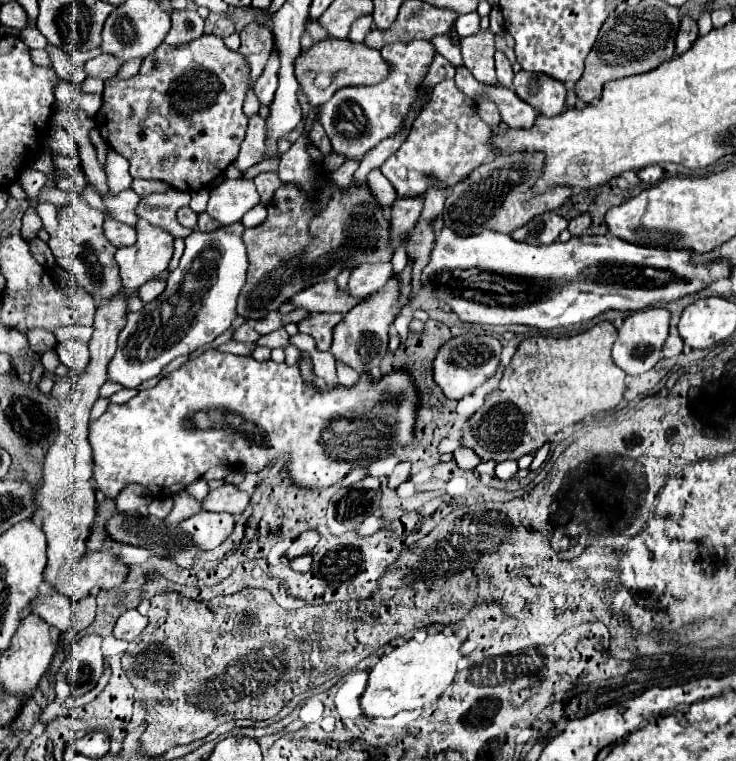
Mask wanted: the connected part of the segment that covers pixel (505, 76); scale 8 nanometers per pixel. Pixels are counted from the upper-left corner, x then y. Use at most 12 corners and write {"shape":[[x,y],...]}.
{"shape":[[504,52],[494,54],[496,74],[504,88],[512,86],[512,66]]}

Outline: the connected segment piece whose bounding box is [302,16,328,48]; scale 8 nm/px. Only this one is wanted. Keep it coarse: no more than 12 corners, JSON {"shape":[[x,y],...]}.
{"shape":[[310,20],[302,36],[302,48],[324,40],[328,32]]}

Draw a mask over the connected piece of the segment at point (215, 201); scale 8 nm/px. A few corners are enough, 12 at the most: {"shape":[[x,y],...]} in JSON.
{"shape":[[224,180],[208,214],[238,222],[260,202],[254,180]]}

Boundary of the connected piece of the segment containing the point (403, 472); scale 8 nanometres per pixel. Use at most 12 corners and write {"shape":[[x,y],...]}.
{"shape":[[400,462],[388,476],[388,486],[396,488],[408,478],[410,464]]}

